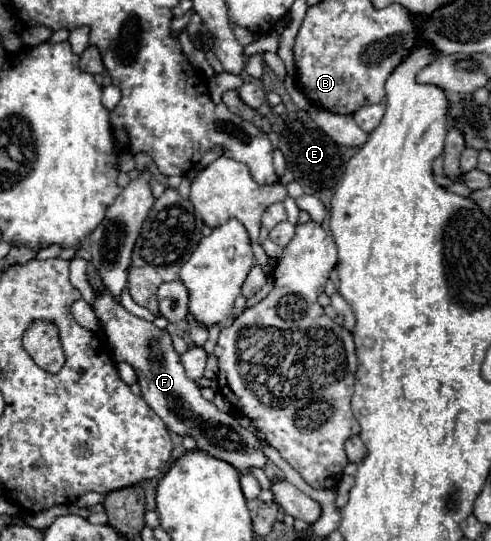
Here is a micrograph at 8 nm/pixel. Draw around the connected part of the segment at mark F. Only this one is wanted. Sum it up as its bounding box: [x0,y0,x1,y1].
[93,292,267,474]

